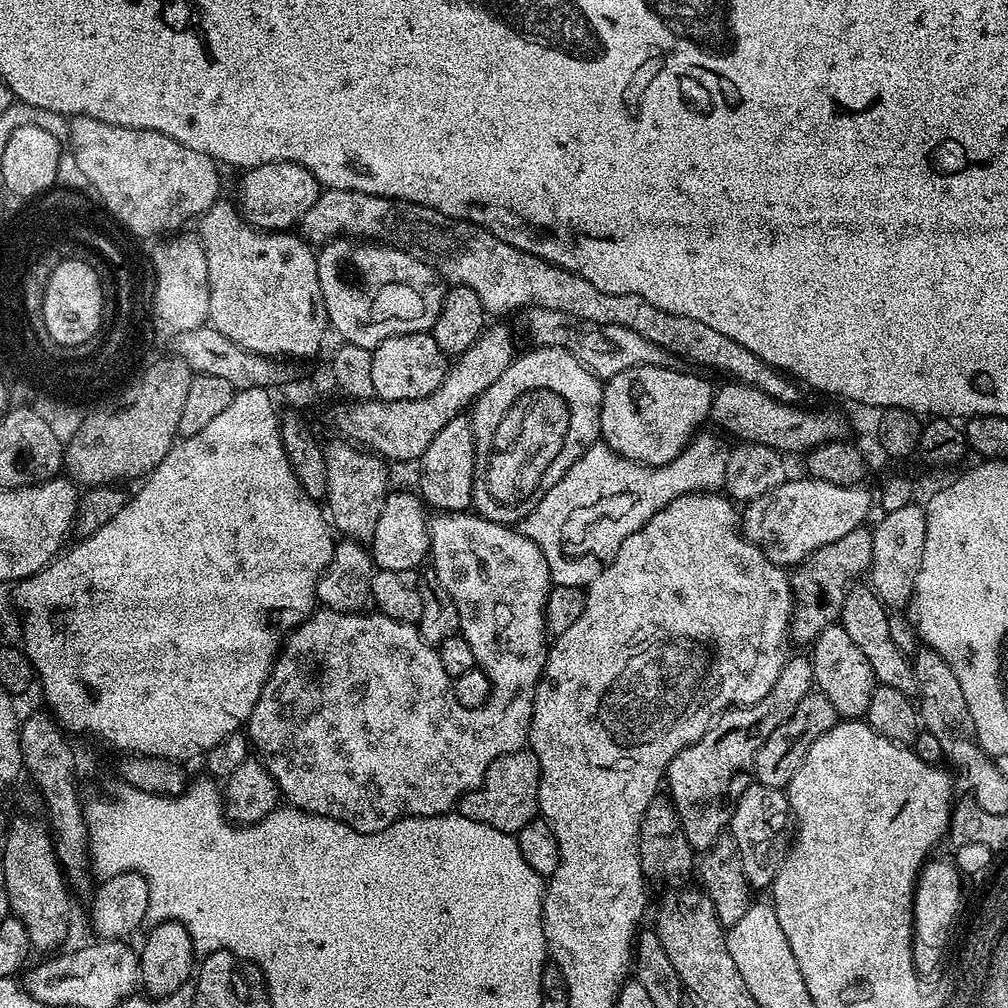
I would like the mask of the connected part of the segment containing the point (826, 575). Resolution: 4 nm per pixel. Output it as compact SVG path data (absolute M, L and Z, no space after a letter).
M861 526L842 534L838 542L830 542L814 550L791 573L792 611L790 615L790 636L798 643L811 645L829 624L837 623L840 608L844 605L844 593L850 587L848 579L859 572L867 573L871 566L872 533Z

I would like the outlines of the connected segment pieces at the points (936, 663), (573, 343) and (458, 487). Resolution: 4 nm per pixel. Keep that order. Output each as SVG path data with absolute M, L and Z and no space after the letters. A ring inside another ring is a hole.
M924 646L915 653L914 671L916 673L916 692L918 711L923 731L934 734L944 751L944 760L951 762L961 760L962 765L970 762L981 762L982 753L973 737L970 735L972 720L968 716L966 698L962 698L962 686L958 686L958 678L954 678L954 670L944 663L936 651Z
M532 308L532 344L546 348L565 348L578 362L582 362L600 377L608 381L614 374L634 367L635 364L654 364L663 361L665 349L653 340L618 324L594 324L591 322L566 322L563 312L549 308Z
M467 415L452 417L434 434L430 446L420 457L421 476L419 495L429 509L440 508L441 513L467 512L472 508L472 479L476 461L476 443L472 433L472 421Z

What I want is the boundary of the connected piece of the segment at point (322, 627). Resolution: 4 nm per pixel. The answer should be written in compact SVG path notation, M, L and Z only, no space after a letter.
M316 610L303 624L293 628L281 647L280 655L276 657L262 694L258 694L258 702L246 725L251 747L260 751L259 759L263 767L276 779L279 795L281 792L289 805L317 812L320 816L332 816L359 832L386 830L386 826L405 816L438 816L447 813L461 796L484 781L490 762L508 752L504 749L504 740L512 744L512 752L519 752L528 744L528 732L520 732L520 740L512 740L512 736L508 736L508 732L512 732L512 724L508 724L508 720L504 720L504 732L496 728L496 720L488 720L488 724L480 720L480 724L476 724L476 708L462 706L452 697L452 680L446 670L442 670L439 651L421 638L416 624L403 624L379 614L368 615Z

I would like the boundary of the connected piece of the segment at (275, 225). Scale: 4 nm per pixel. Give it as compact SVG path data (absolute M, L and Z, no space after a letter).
M271 160L269 164L247 169L243 176L243 207L260 215L255 217L254 223L257 228L265 230L291 229L308 213L310 206L314 206L322 191L322 185L316 176L294 160Z

